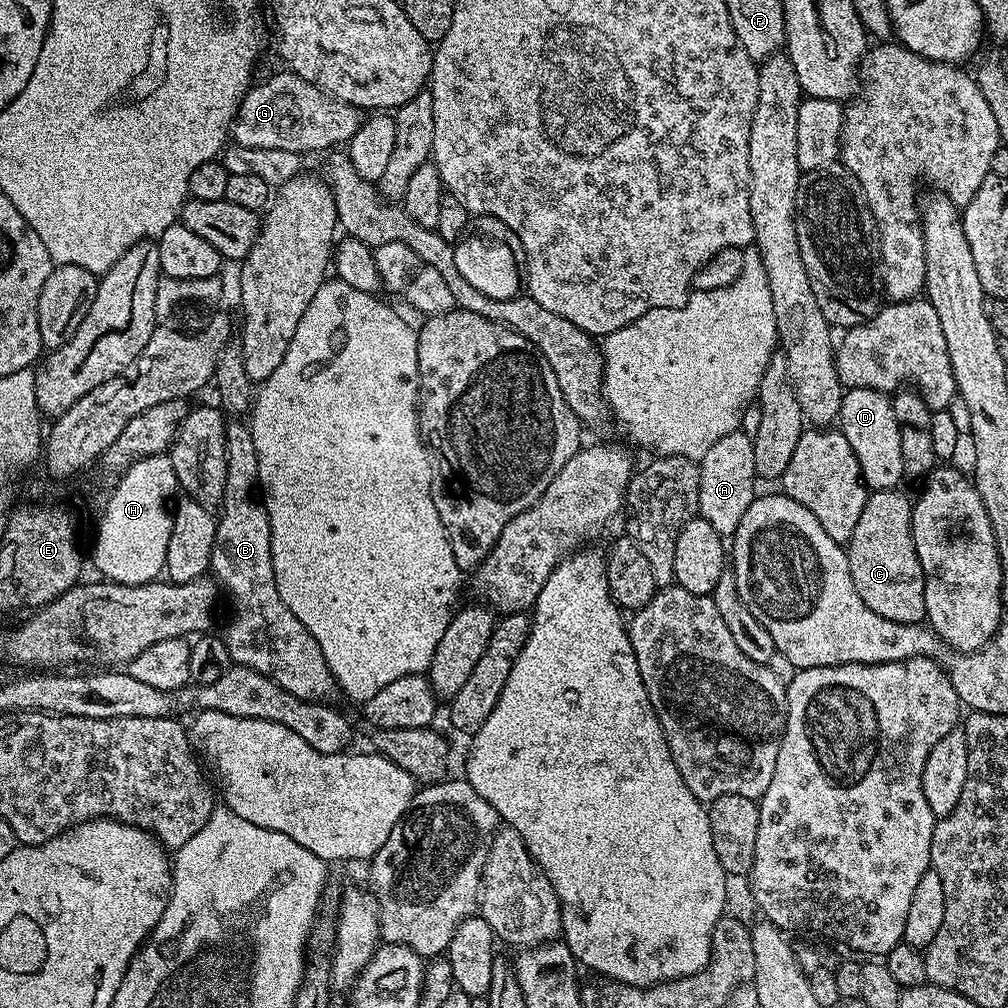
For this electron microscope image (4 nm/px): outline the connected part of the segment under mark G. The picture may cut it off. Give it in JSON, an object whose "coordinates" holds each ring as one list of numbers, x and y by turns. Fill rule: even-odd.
{"coordinates":[[281,70,269,80,253,83,242,98,232,120,230,136,242,146,266,150,290,150,307,154,335,149,347,145,348,140,360,129,361,109,334,98,329,92,311,84,298,74]]}

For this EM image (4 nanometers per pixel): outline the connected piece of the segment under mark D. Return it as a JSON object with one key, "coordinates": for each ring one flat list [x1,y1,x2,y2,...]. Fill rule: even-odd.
{"coordinates":[[848,388,840,398,838,430,850,442,854,458,858,458,860,476,869,489,881,492,895,488,905,479,902,466,902,437,894,419,891,399,885,393,869,388]]}

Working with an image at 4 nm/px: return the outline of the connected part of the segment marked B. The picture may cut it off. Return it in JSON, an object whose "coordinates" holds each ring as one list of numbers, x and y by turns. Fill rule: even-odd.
{"coordinates":[[240,418,233,419,226,430,226,490,224,502,218,509,210,572,217,585,227,595,228,592,232,595,232,621,229,622,228,629,222,632,222,638,226,642,226,650,230,650,233,665,269,676,275,684,282,686,282,690,303,700,332,702,335,701,335,696,341,695,340,685,336,683,330,666,326,666,326,658,322,658,318,642,310,634,310,630,306,630,302,622,298,622,298,618,290,614,286,602,282,602,276,589,270,522,264,509,258,478,258,450,254,450,251,427]]}

